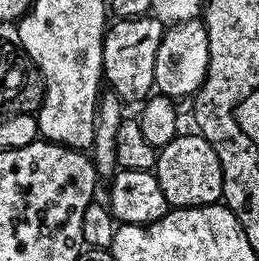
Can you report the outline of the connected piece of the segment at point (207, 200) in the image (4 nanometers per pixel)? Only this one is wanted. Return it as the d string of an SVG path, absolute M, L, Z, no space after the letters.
M178 133L165 146L160 147L157 155L155 173L163 196L167 196L170 207L212 206L222 201L223 172L215 148L200 133Z

